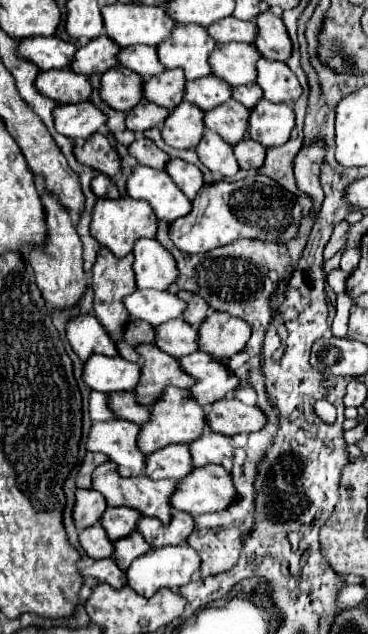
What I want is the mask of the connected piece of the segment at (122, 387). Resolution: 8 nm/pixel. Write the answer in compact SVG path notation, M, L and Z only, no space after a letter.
M96 355L88 357L82 369L82 381L100 393L131 391L138 385L140 365L130 363L122 357Z

